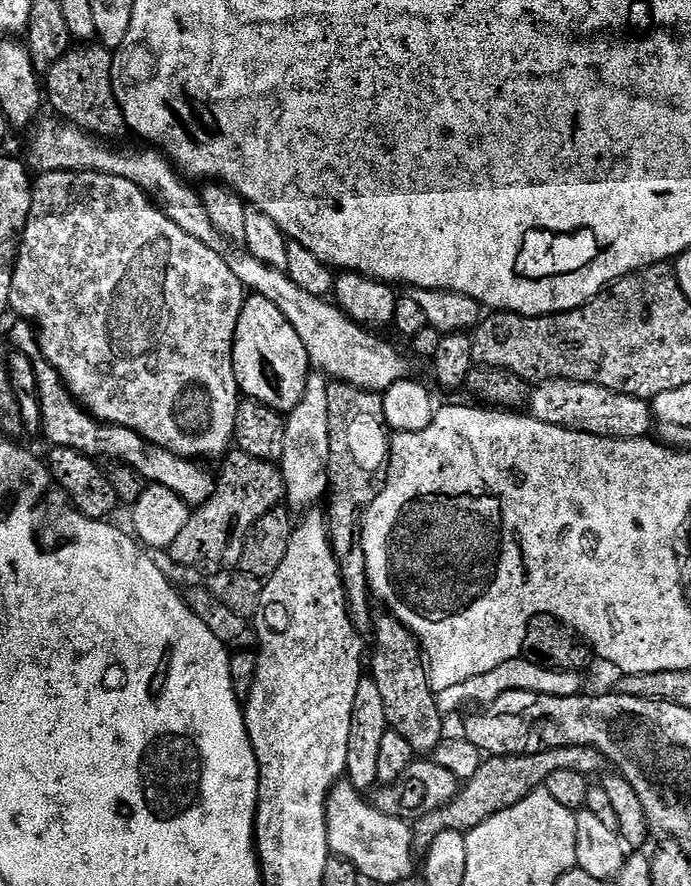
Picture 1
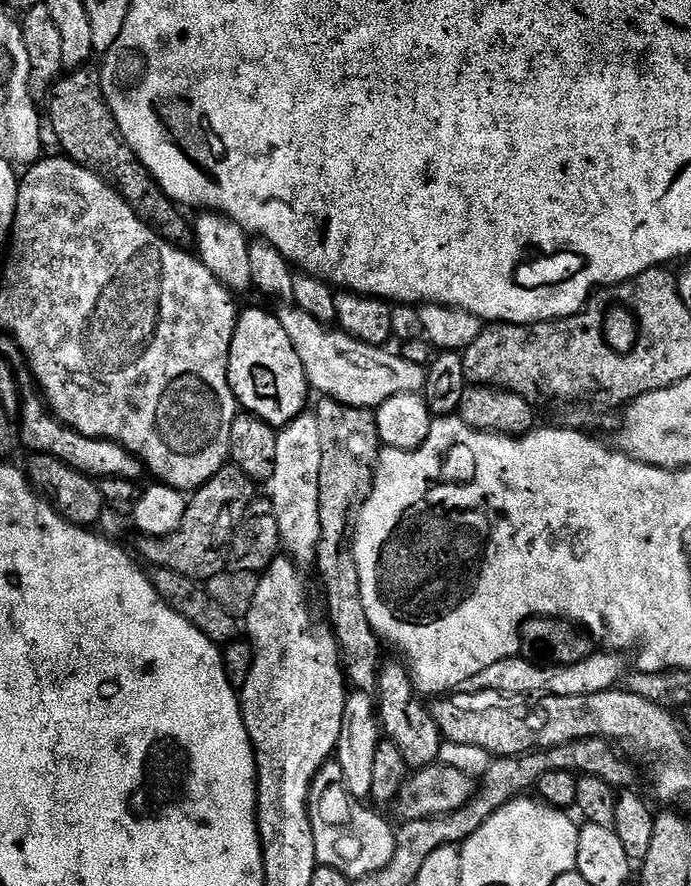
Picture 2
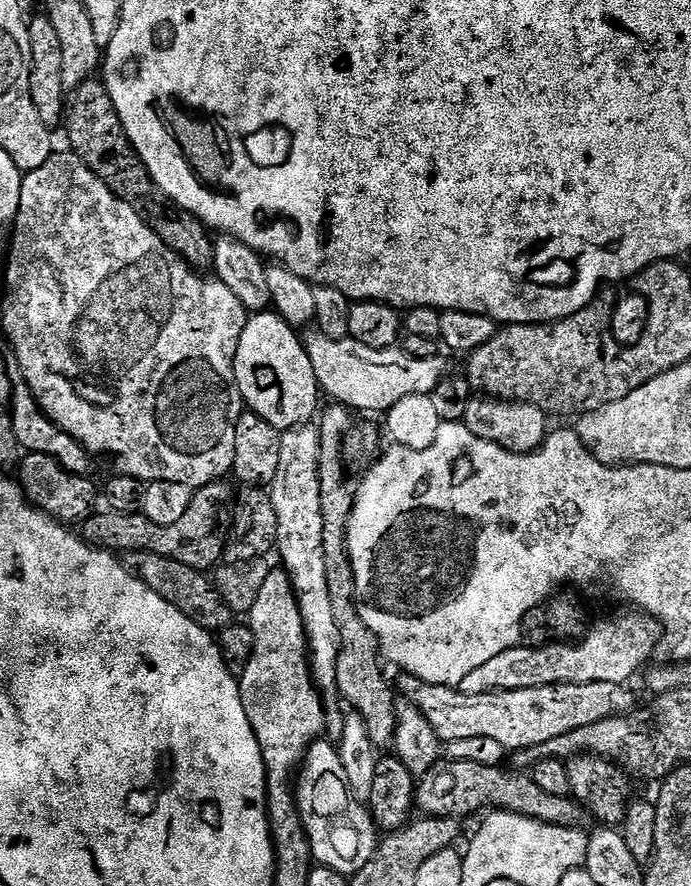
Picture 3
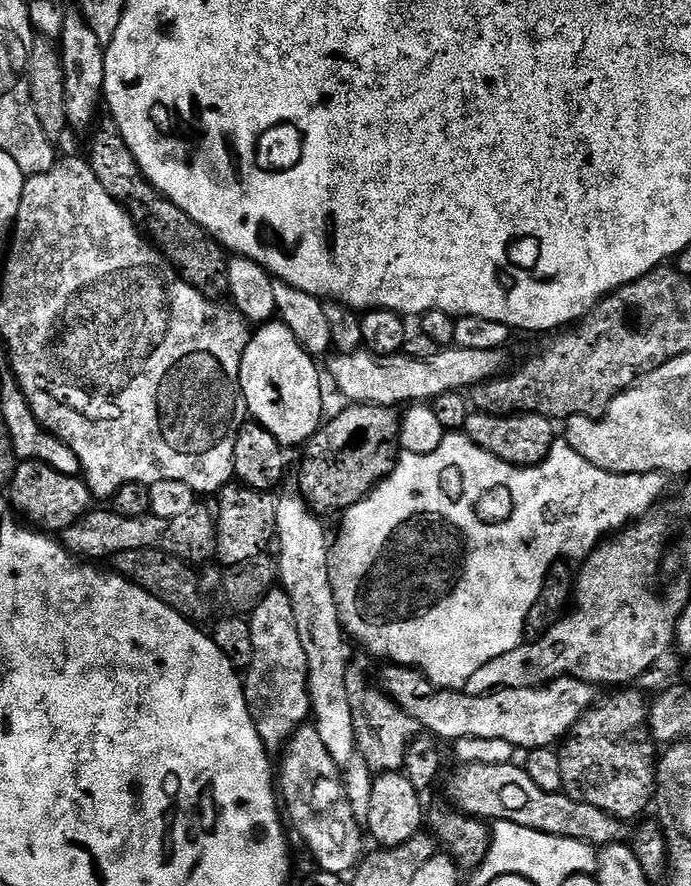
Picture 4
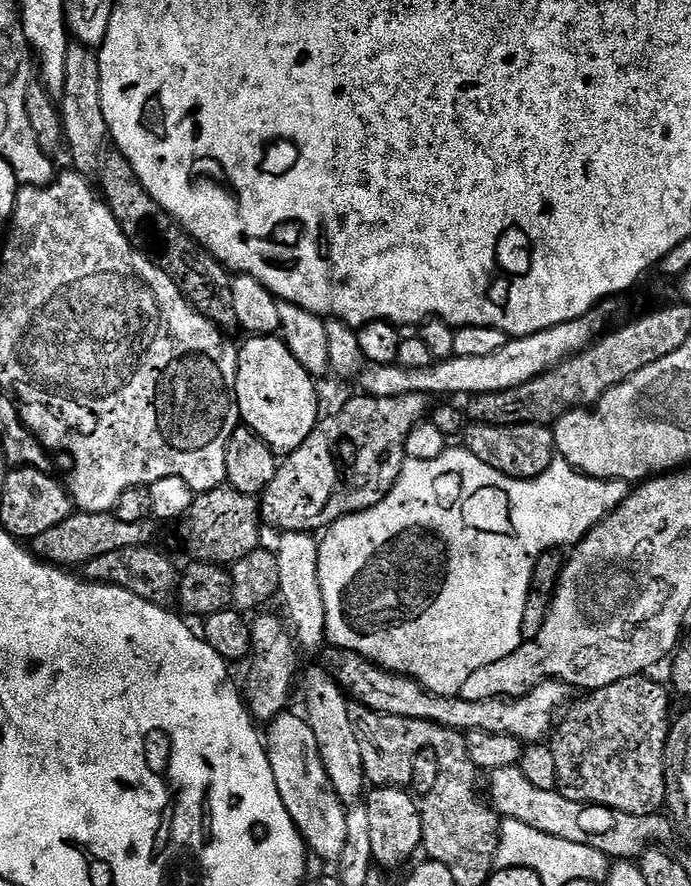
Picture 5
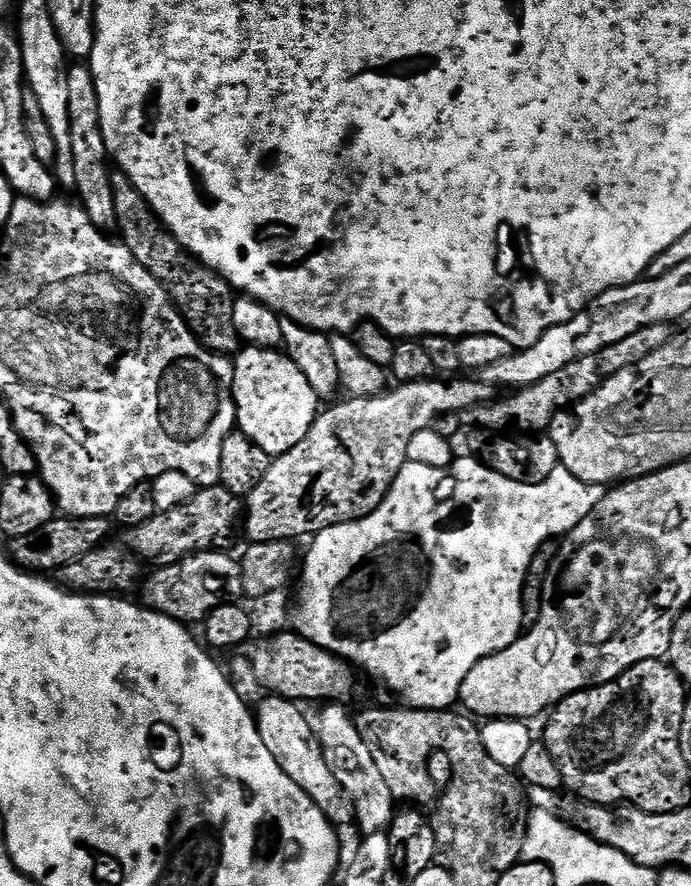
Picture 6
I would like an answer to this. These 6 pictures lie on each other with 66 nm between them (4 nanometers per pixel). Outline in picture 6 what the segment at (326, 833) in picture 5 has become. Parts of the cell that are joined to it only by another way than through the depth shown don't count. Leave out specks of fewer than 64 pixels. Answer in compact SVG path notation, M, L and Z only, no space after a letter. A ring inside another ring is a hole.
M265 695L265 700L261 702L260 709L255 709L256 729L258 734L262 734L262 743L266 745L266 750L270 750L270 754L274 754L274 762L278 762L278 766L282 768L289 779L293 780L299 786L308 798L315 803L323 804L328 800L334 800L340 795L340 787L336 779L332 776L332 771L326 766L326 758L324 757L324 749L321 748L320 742L317 740L317 729L314 727L313 721L308 721L304 717L304 712L299 703L295 700L287 700L282 696Z

